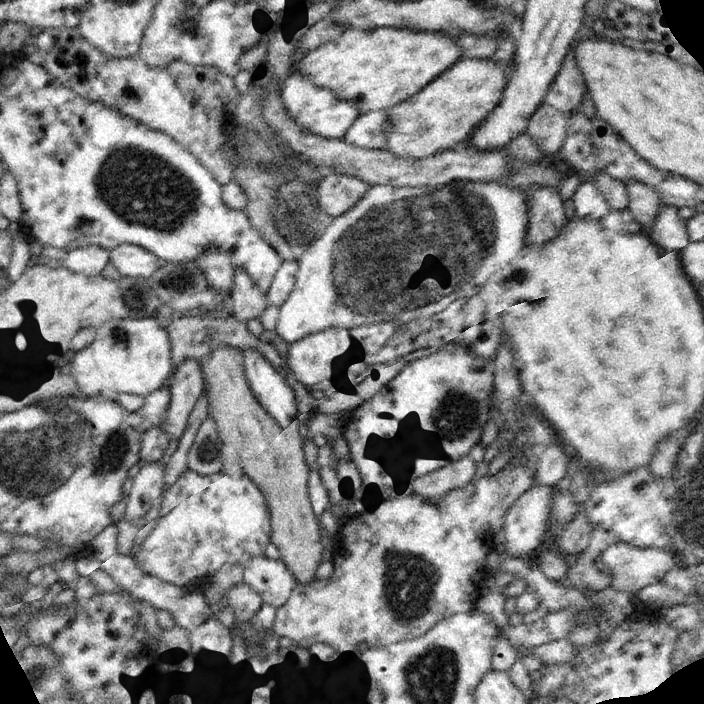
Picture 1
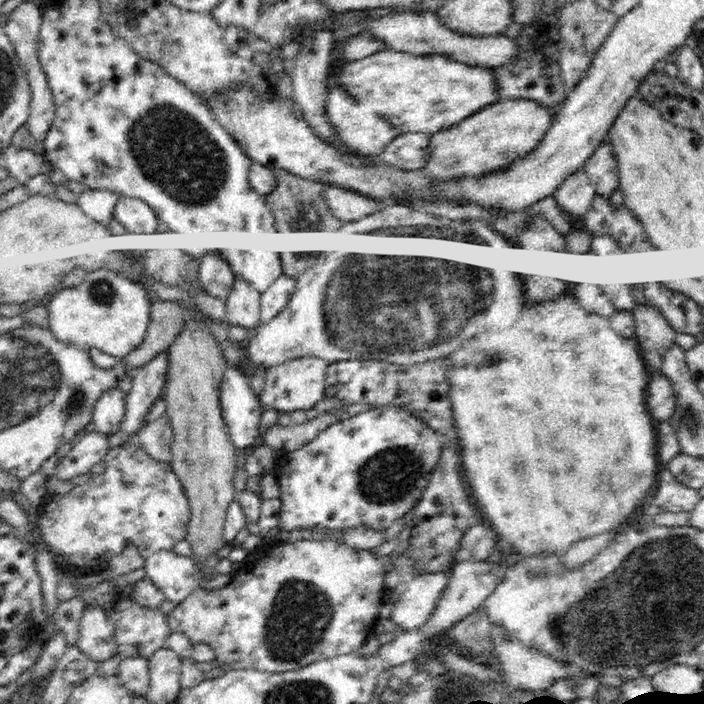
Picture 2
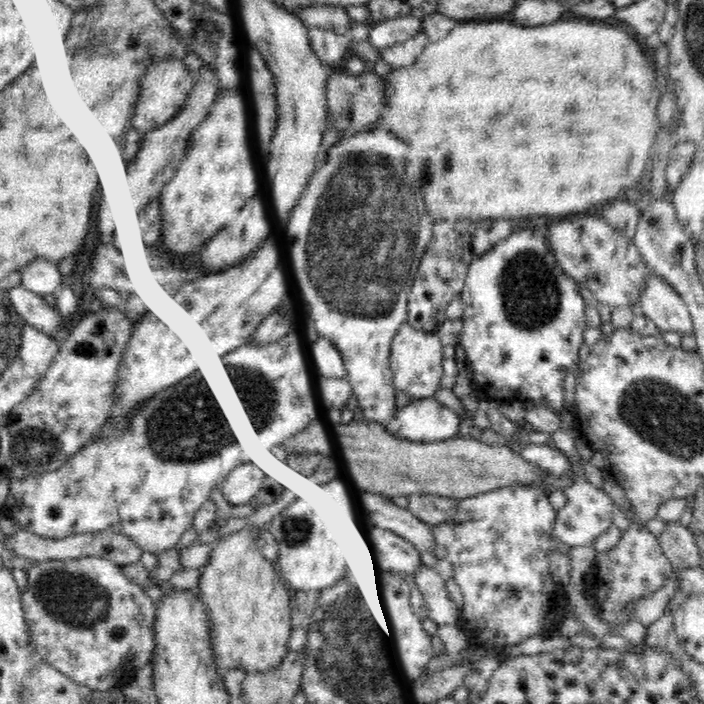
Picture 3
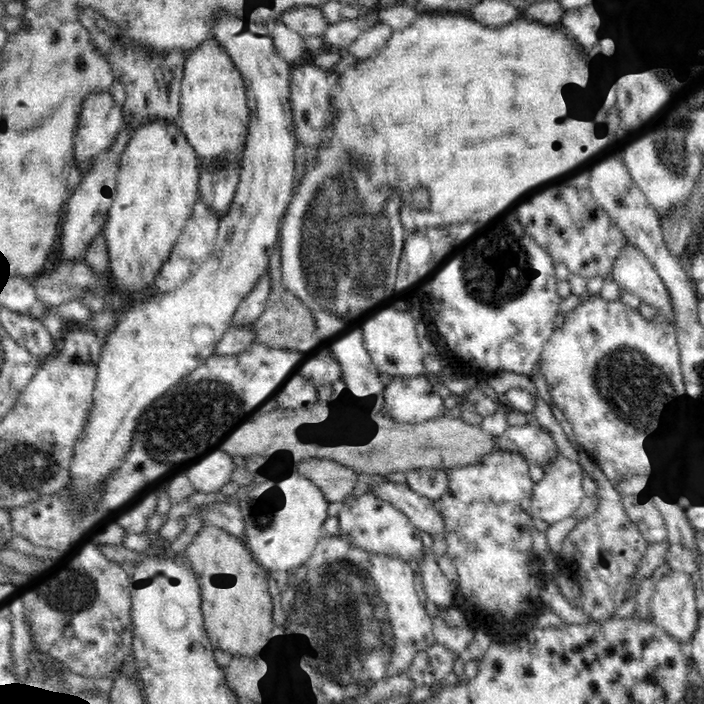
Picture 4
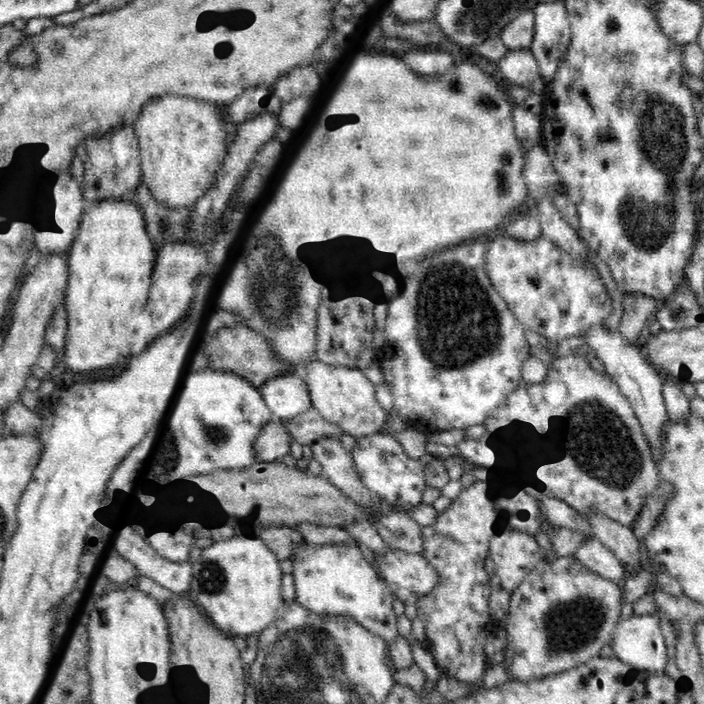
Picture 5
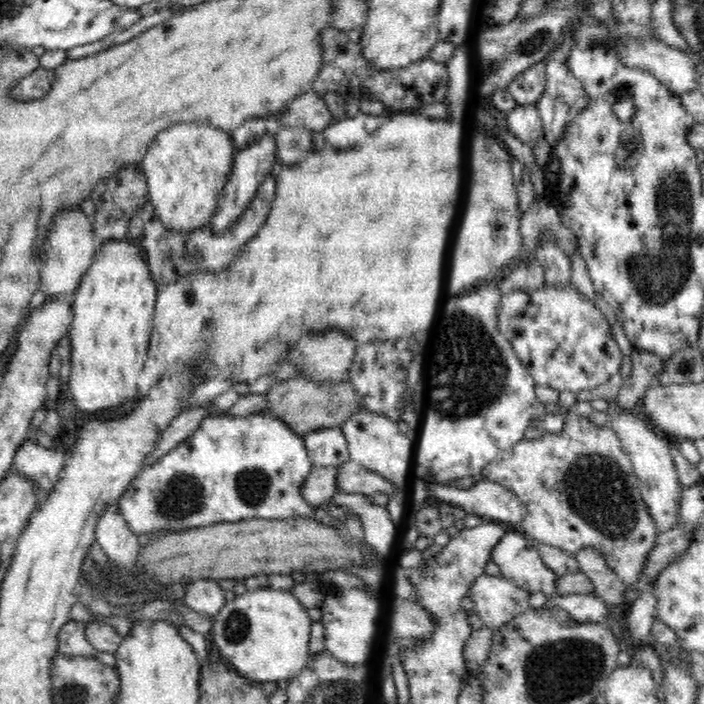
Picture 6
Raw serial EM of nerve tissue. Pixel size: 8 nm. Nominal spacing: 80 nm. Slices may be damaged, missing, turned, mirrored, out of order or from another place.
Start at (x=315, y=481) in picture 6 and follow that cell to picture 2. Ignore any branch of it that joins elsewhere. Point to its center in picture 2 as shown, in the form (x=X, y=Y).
(x=216, y=277)

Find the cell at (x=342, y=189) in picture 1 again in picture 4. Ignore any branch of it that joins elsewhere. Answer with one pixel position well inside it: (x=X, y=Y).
(x=254, y=306)

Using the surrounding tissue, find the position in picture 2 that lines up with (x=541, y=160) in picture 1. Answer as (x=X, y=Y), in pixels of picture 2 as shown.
(x=564, y=219)

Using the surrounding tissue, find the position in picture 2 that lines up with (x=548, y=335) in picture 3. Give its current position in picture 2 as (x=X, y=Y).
(x=346, y=506)

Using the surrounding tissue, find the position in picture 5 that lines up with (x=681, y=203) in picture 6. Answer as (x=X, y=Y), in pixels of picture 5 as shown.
(x=675, y=154)

